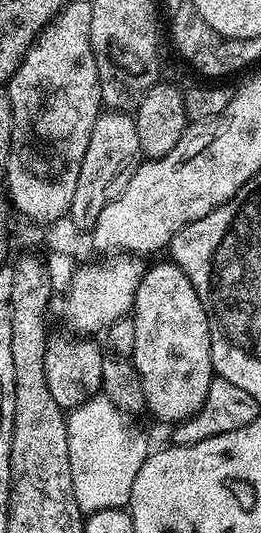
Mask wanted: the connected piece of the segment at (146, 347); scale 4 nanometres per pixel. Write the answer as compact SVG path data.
M172 260L147 265L136 288L132 317L136 328L136 348L132 355L135 368L144 388L146 410L154 413L162 422L177 424L187 422L204 404L208 396L210 381L216 377L210 351L208 332L208 316L196 288L192 288L192 280Z

